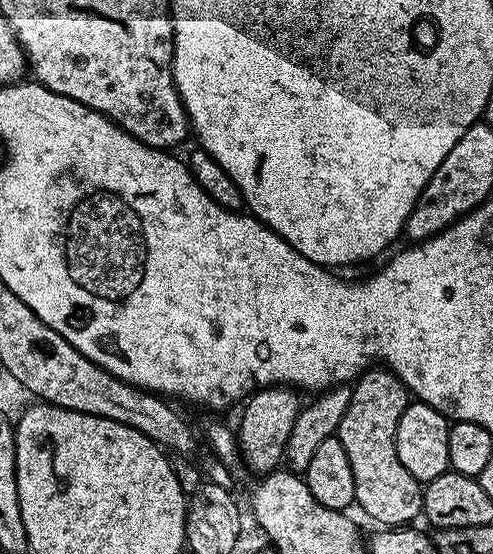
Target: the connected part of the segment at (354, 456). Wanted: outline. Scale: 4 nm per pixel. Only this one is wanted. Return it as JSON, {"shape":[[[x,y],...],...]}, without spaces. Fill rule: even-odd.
{"shape":[[[369,369],[355,380],[352,400],[340,422],[342,448],[354,475],[355,506],[361,507],[384,529],[403,527],[420,519],[424,509],[424,487],[398,461],[396,434],[398,421],[408,408],[410,392],[404,382],[387,369]]]}

